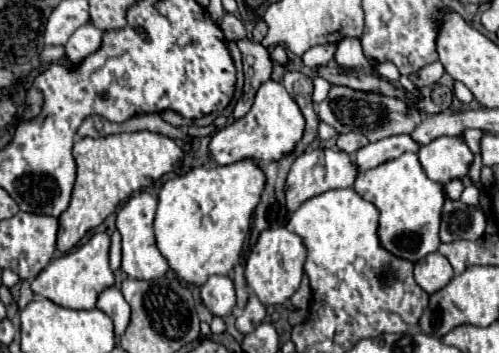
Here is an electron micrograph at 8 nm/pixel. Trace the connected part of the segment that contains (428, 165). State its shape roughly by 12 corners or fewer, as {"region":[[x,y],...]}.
{"region":[[458,137],[418,151],[424,173],[446,185],[462,179],[472,151]]}

